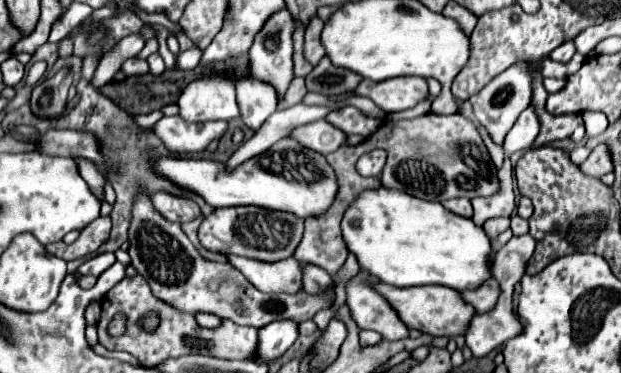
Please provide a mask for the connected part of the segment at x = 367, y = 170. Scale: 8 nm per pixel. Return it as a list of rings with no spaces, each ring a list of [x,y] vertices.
[[[371,150],[371,152],[363,154],[357,160],[357,172],[361,176],[379,178],[381,176],[381,170],[385,166],[385,160],[387,160],[387,152],[383,152],[383,150]]]

